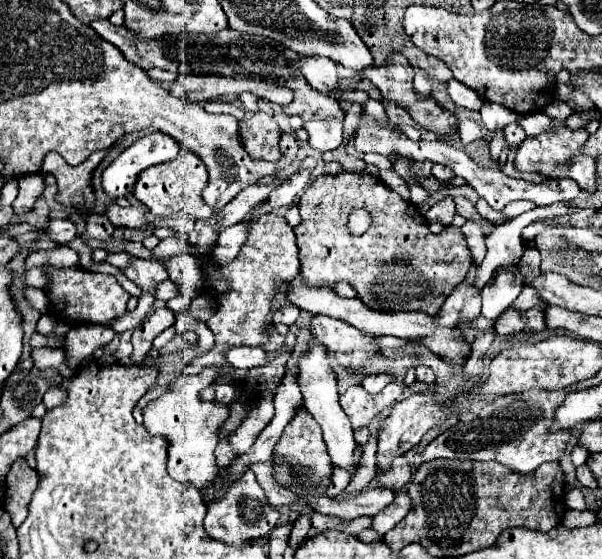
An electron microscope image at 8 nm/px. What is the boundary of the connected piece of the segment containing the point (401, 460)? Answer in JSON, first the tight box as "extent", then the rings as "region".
{"extent":[377,456,411,490],"region":[[[405,456],[395,458],[391,470],[379,472],[379,474],[377,474],[377,480],[381,482],[383,488],[401,490],[405,484],[411,482],[411,468],[409,468],[409,464],[407,464],[407,458],[405,458]]]}

